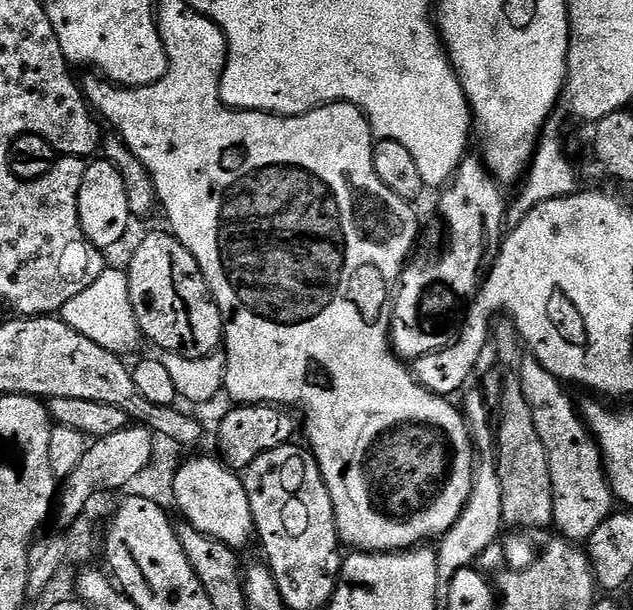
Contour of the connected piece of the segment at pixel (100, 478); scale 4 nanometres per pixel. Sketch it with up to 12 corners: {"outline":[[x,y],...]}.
{"outline":[[130,424],[97,437],[61,481],[67,526],[97,492],[123,490],[150,467],[154,435]]}

